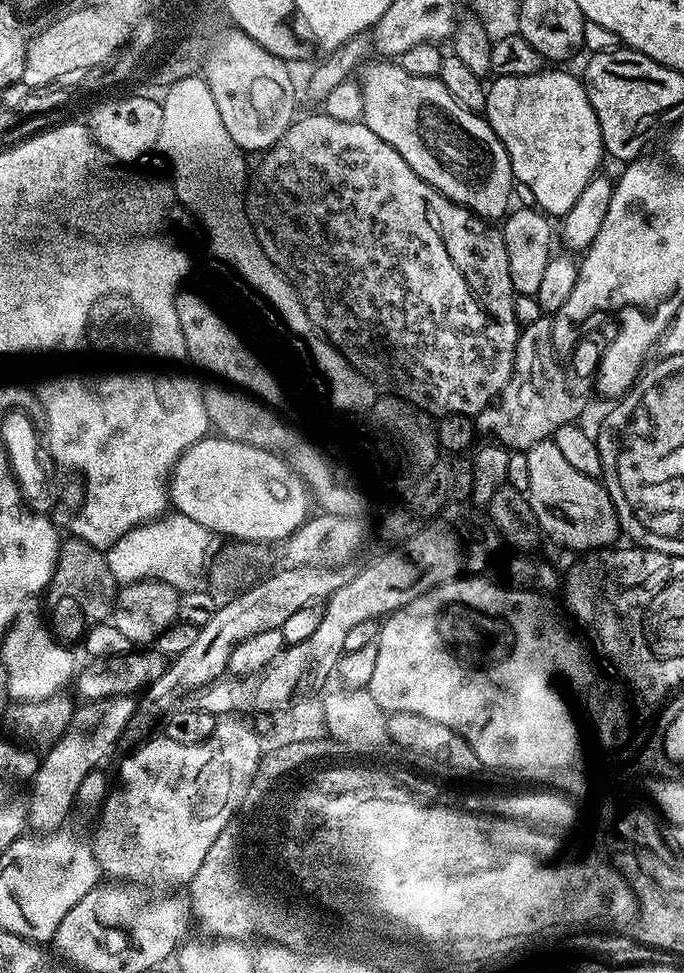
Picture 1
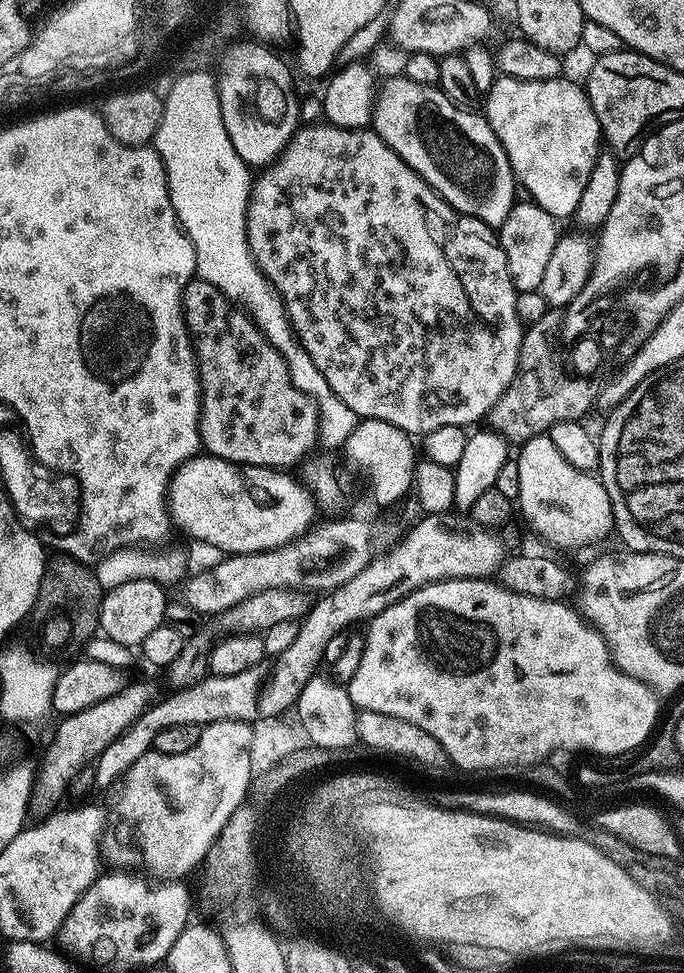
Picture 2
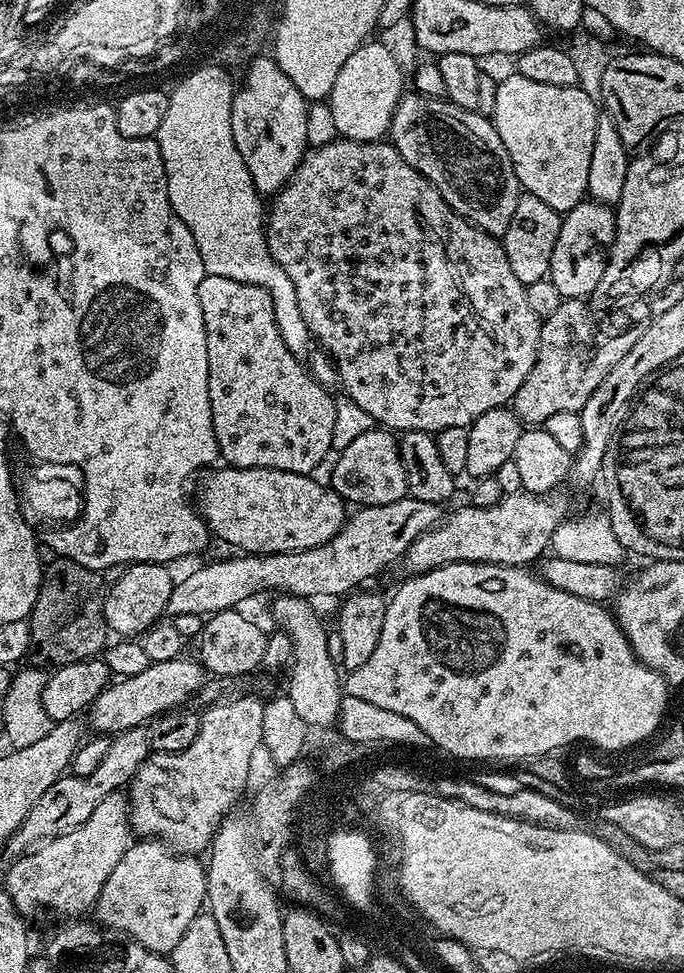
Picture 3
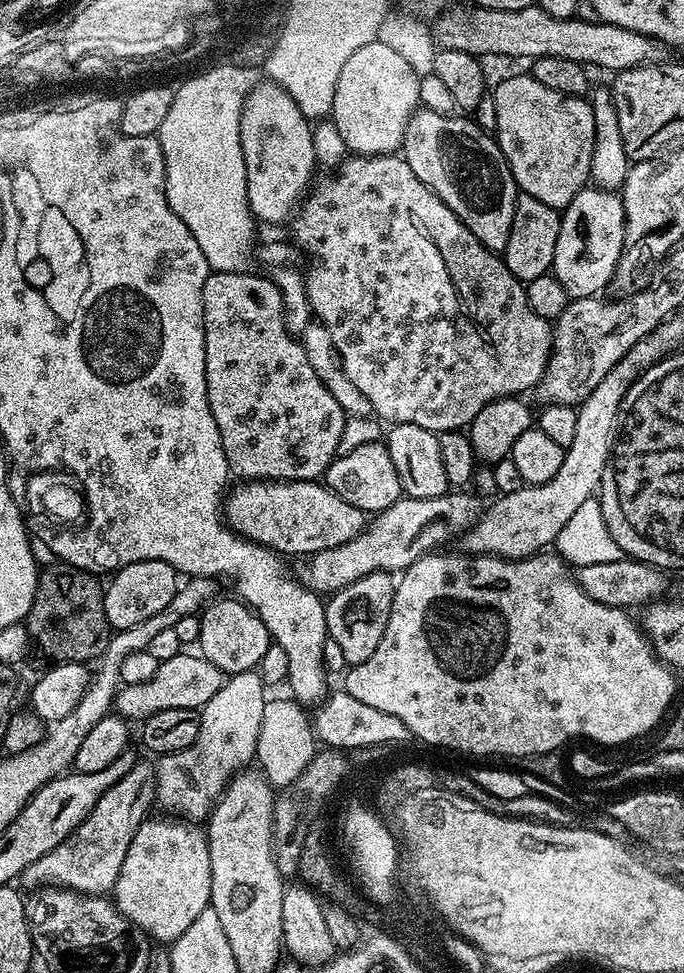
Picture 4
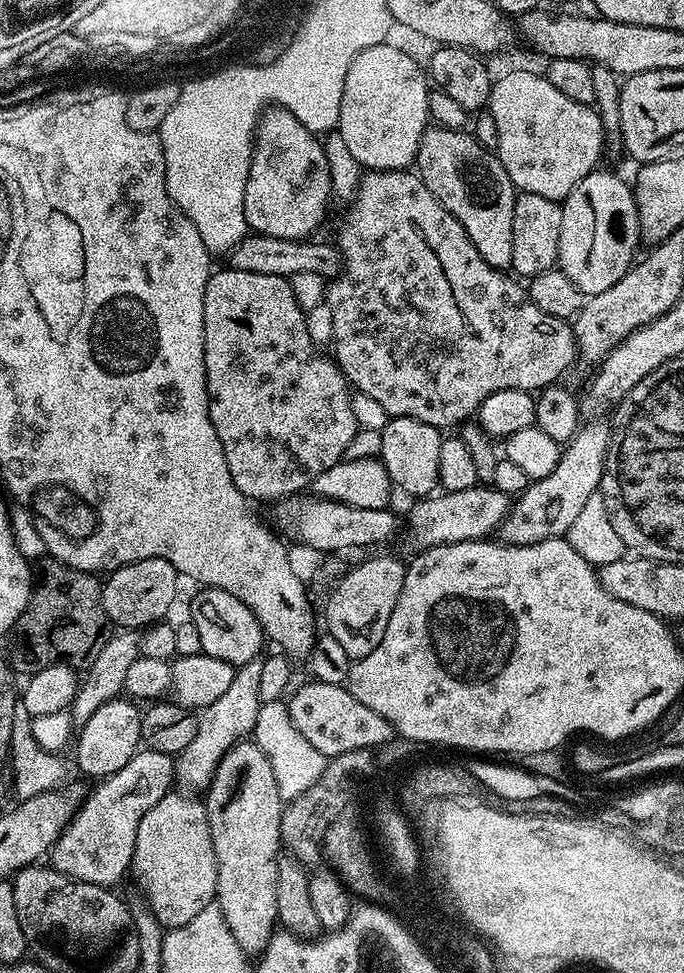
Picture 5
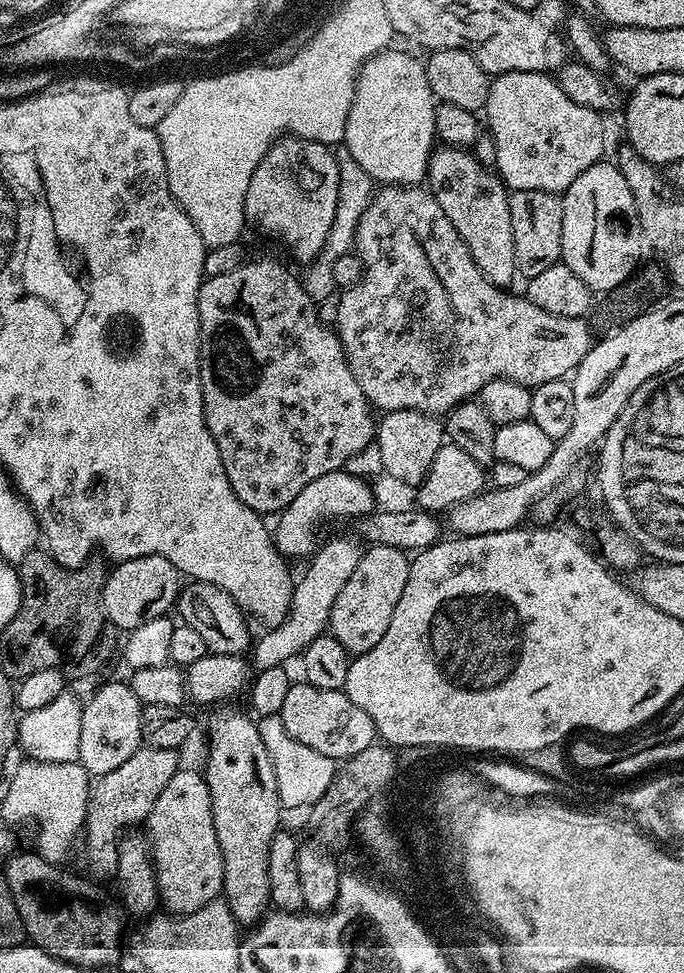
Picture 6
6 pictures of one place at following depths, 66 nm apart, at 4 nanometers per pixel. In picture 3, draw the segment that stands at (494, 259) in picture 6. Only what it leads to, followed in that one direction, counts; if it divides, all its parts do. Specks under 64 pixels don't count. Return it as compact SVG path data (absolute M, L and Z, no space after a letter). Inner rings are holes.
M408 90L394 110L390 143L410 167L421 172L439 190L442 198L458 215L483 232L503 238L510 226L510 218L514 218L514 206L520 201L522 189L506 154L506 146L502 146L502 138L498 138L496 125L489 117L451 104L447 98L424 96L421 92Z

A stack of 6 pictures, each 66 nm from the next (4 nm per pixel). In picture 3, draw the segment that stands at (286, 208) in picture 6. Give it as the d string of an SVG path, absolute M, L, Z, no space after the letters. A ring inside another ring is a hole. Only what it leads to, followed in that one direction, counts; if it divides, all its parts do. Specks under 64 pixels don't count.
M266 55L256 56L247 65L244 88L237 87L233 91L230 110L234 146L238 146L244 170L250 174L257 192L264 198L271 197L283 188L310 148L306 134L309 101L276 65L275 59Z

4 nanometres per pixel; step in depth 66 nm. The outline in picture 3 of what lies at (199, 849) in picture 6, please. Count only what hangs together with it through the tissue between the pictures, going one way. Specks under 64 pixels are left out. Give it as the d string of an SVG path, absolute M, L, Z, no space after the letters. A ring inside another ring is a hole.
M140 838L129 843L122 862L114 866L98 894L95 919L105 929L137 940L146 950L171 954L208 898L208 873L196 860L195 855L178 852L163 840Z

